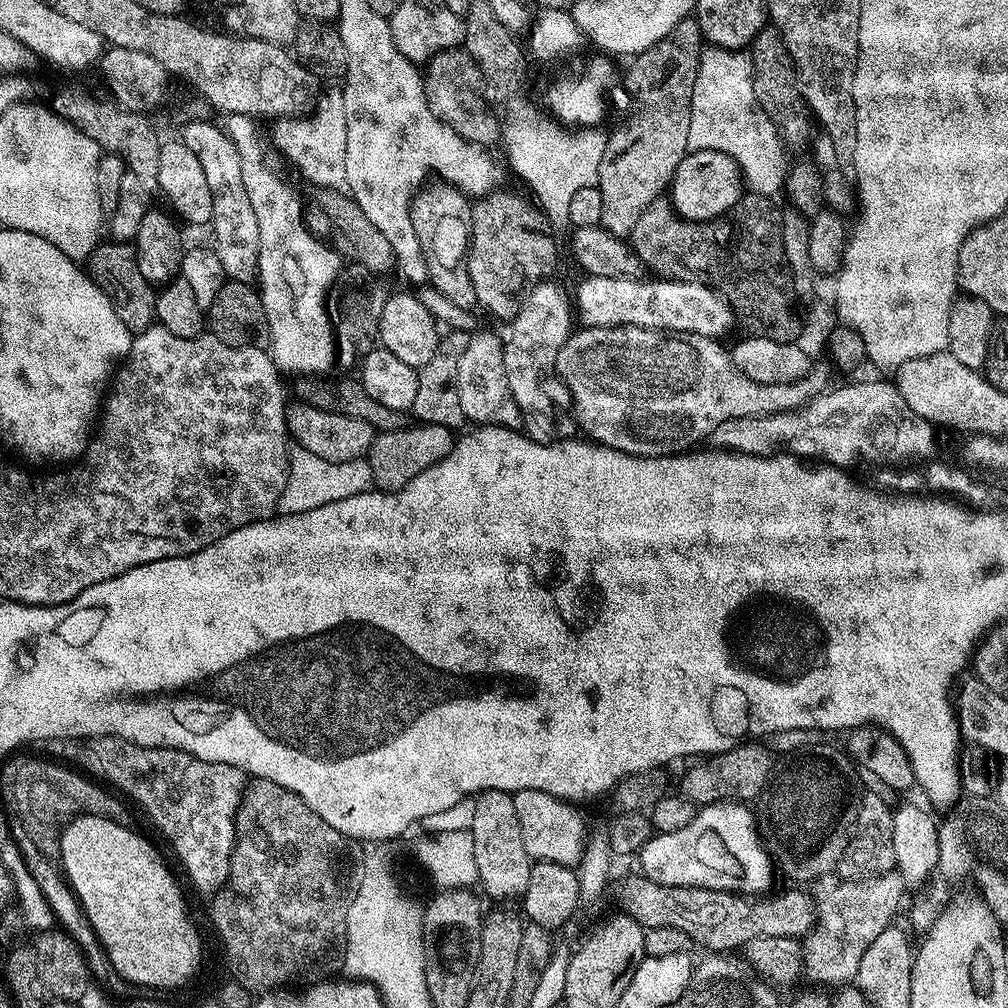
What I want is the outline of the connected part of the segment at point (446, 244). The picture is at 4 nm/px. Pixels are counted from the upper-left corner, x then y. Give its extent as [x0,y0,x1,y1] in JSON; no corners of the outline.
[412,186,477,310]

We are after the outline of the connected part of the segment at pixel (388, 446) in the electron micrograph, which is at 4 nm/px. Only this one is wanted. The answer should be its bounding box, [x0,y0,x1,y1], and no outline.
[366,423,457,492]

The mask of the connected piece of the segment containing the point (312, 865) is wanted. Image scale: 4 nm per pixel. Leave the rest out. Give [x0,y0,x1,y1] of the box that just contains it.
[212,779,366,994]

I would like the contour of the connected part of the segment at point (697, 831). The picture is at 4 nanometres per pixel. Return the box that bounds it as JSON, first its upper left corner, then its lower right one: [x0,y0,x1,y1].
[638,802,774,894]

